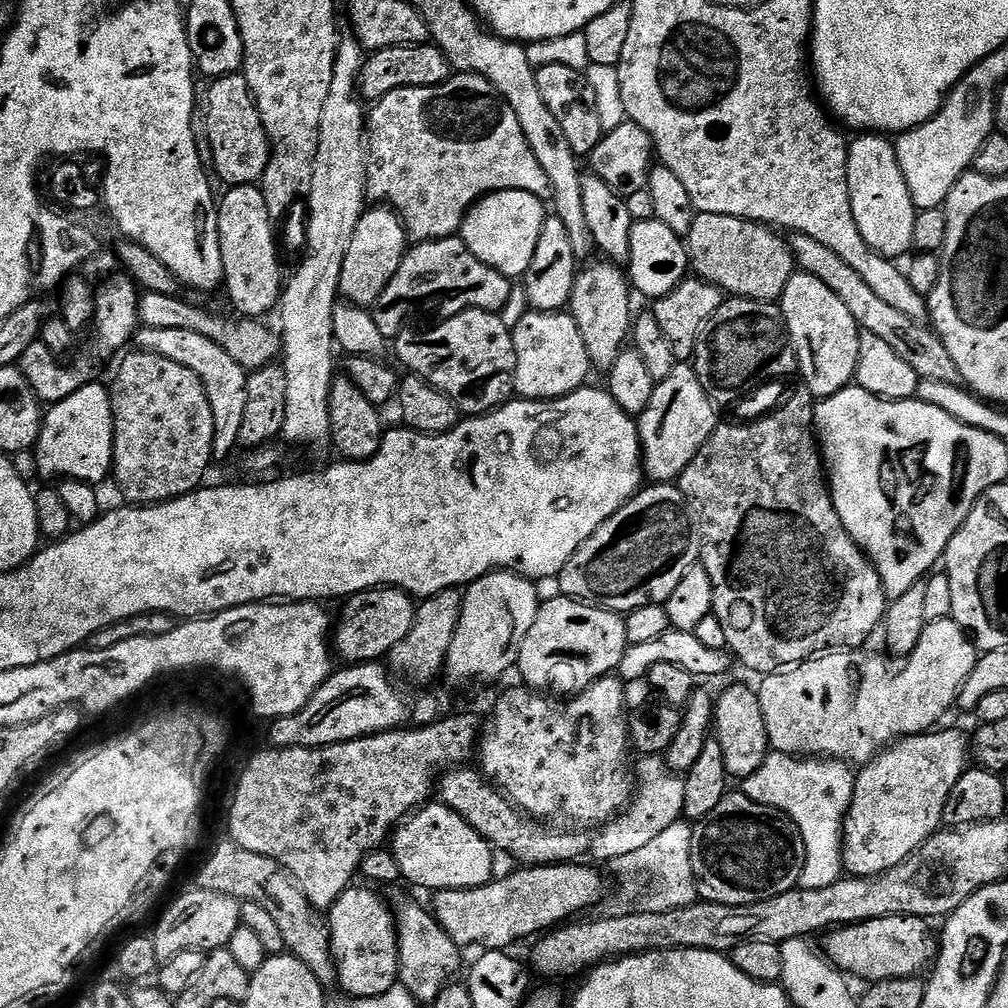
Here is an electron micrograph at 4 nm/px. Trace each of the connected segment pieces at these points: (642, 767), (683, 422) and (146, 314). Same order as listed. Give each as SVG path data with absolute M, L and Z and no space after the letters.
M640 756L634 766L636 789L628 805L619 816L603 825L589 841L589 855L609 863L610 860L637 851L661 832L678 822L684 813L686 788L683 777L670 773L667 761L661 756Z
M677 363L670 378L657 383L650 406L646 406L646 410L638 417L642 472L647 479L649 476L652 484L679 481L686 466L694 462L698 450L702 450L702 446L706 446L714 434L718 423L715 407L717 405L712 397L702 390L702 382L698 382L696 369L691 363Z
M144 292L139 297L139 323L145 328L154 330L194 330L194 334L202 334L202 338L210 338L210 342L222 346L222 350L226 350L226 354L230 354L230 358L234 358L234 362L238 362L238 366L242 366L246 370L266 366L281 355L281 337L277 333L275 336L259 319L219 320L212 313L203 312L196 305L180 299L179 295L167 296L166 294Z

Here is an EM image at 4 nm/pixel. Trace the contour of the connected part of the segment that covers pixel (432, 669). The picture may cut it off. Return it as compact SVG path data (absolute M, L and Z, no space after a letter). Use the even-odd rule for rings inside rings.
M447 588L421 599L416 610L414 626L410 626L410 634L406 634L406 638L402 638L402 642L398 642L398 646L394 646L394 650L388 652L387 667L397 677L400 675L404 680L417 680L420 684L430 683L436 675L439 677L444 671L450 642L454 642L454 630L458 630L463 601L463 595L455 588Z

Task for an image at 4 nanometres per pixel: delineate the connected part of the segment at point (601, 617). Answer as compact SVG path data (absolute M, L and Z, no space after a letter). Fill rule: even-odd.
M553 595L553 600L545 599L534 618L534 626L530 626L530 634L520 647L518 673L527 687L541 693L572 692L579 694L597 680L615 673L622 662L622 654L628 649L628 635L624 616L619 612L611 612L605 608L595 608L593 604L583 604L580 600L572 600L569 596Z

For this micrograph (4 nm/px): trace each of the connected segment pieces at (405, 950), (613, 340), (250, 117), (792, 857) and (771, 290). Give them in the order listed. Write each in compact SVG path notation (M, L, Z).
M400 892L391 897L390 907L396 917L396 941L398 942L399 987L405 988L422 1006L435 1005L438 994L447 984L453 983L456 971L460 968L462 949L442 930L427 907L412 904L406 893Z
M607 262L589 263L576 273L574 290L570 301L570 314L582 334L589 365L600 374L606 374L618 362L618 354L625 351L634 323L632 312L633 289L623 267Z
M236 73L215 80L208 87L204 135L212 156L212 170L229 187L257 183L268 165L271 144L248 83L241 73Z
M729 791L728 795L722 798L722 802L718 802L718 806L714 806L710 814L706 814L706 818L695 821L692 829L690 861L699 899L709 904L742 906L769 900L788 892L800 883L805 847L804 837L786 813L752 801L743 791Z
M699 213L693 219L690 230L686 233L688 263L691 271L699 279L713 284L715 288L732 298L742 300L762 300L765 302L779 301L780 295L786 290L786 282L790 282L798 265L792 257L792 249L786 240L782 240L777 231L767 224L758 224L755 220L734 218L730 214Z

